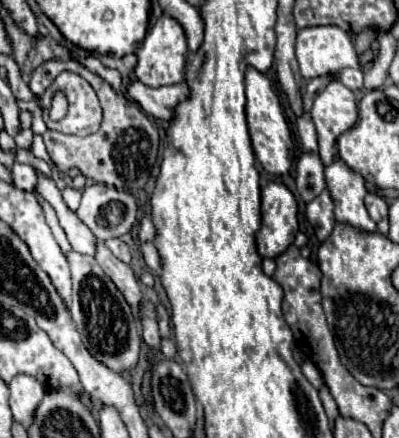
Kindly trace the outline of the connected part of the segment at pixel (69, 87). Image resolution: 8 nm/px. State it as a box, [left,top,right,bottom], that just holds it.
[35,72,101,136]

